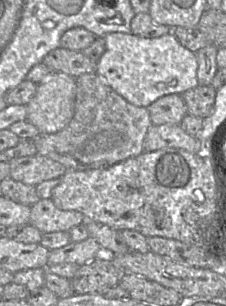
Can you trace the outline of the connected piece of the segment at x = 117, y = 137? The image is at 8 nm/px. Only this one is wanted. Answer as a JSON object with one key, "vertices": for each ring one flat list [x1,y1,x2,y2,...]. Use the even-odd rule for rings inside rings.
{"vertices":[[97,73,76,78,74,115,69,124,54,134,39,134,34,143,37,154,48,157,67,170,90,170,110,167,140,155,149,127,149,113,116,93]]}

